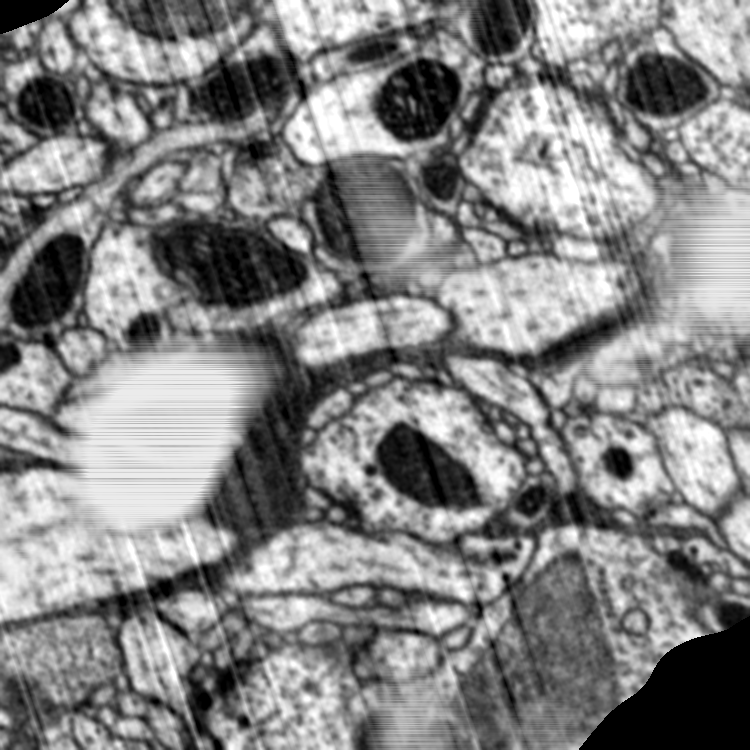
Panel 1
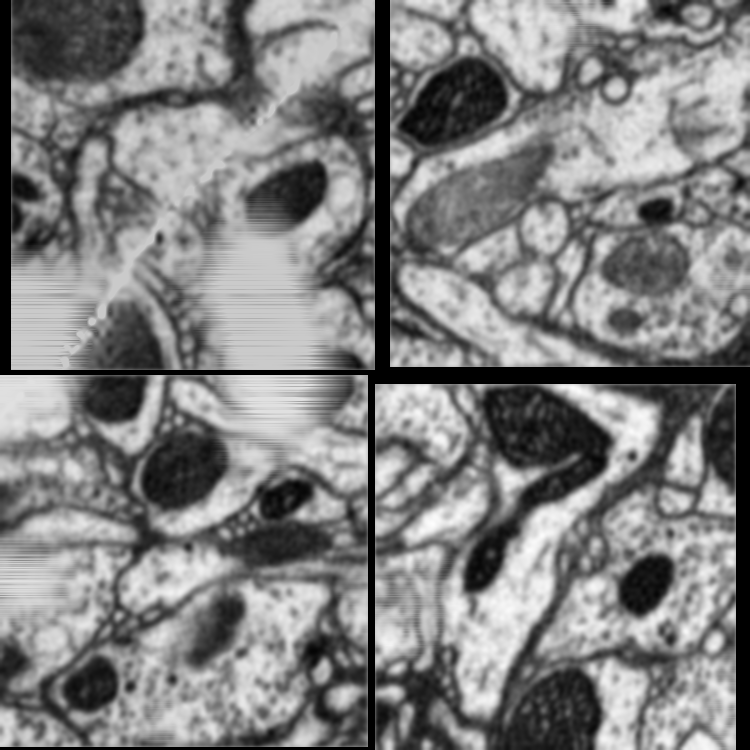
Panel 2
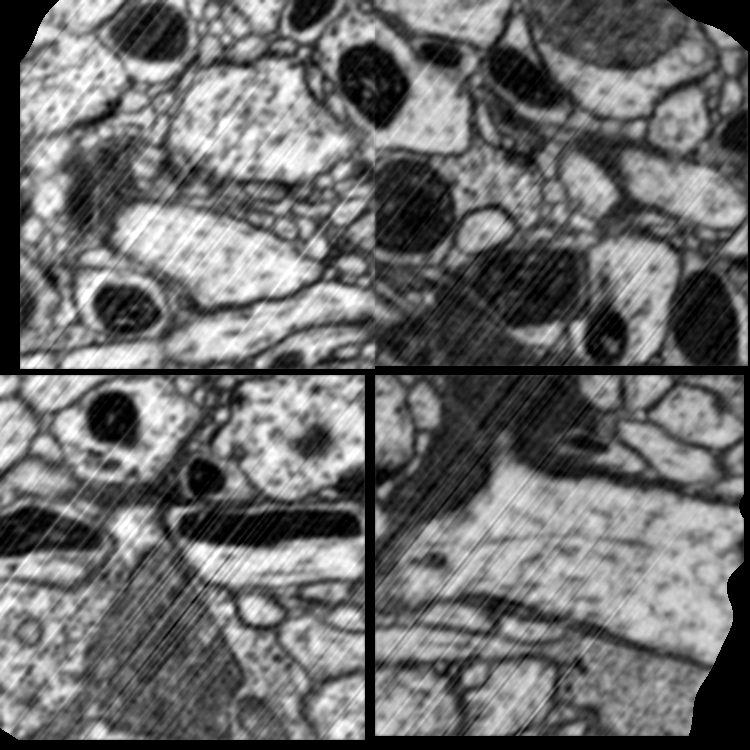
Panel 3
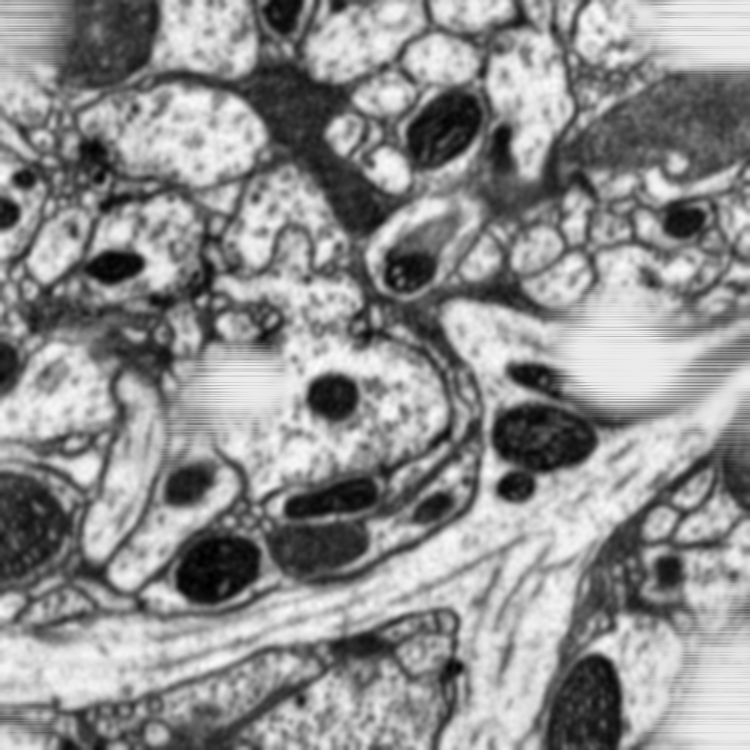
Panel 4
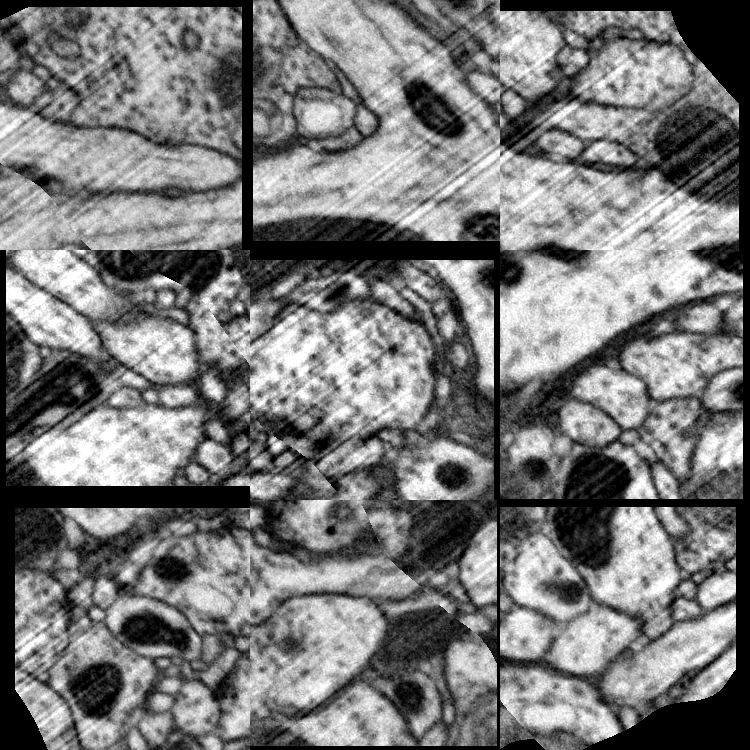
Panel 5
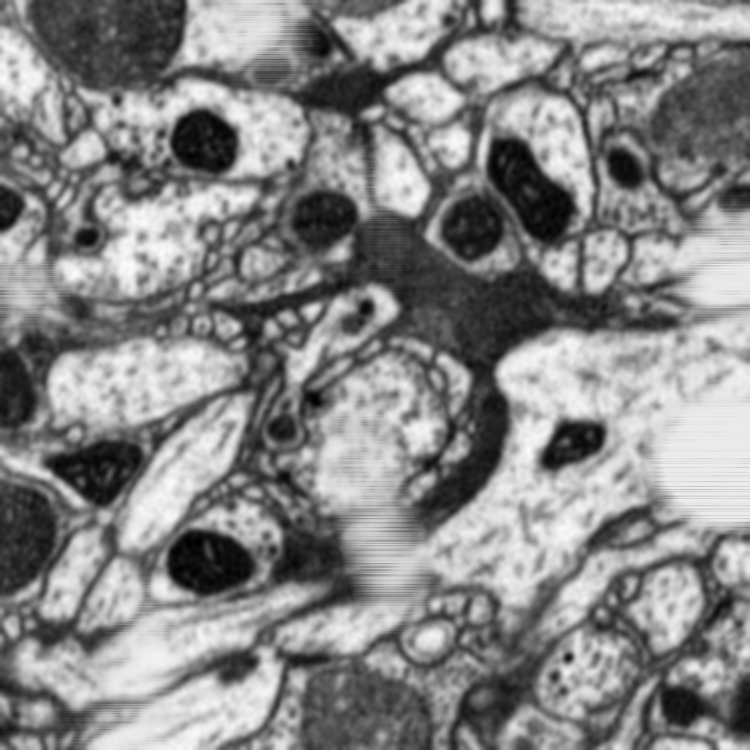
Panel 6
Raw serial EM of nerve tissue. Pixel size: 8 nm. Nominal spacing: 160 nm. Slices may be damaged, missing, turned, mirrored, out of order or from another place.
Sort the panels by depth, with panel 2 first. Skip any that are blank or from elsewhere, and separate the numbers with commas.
2, 4, 5, 6, 3, 1

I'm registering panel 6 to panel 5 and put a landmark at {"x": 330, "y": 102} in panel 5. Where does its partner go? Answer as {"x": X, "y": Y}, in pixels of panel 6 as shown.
{"x": 438, "y": 653}

